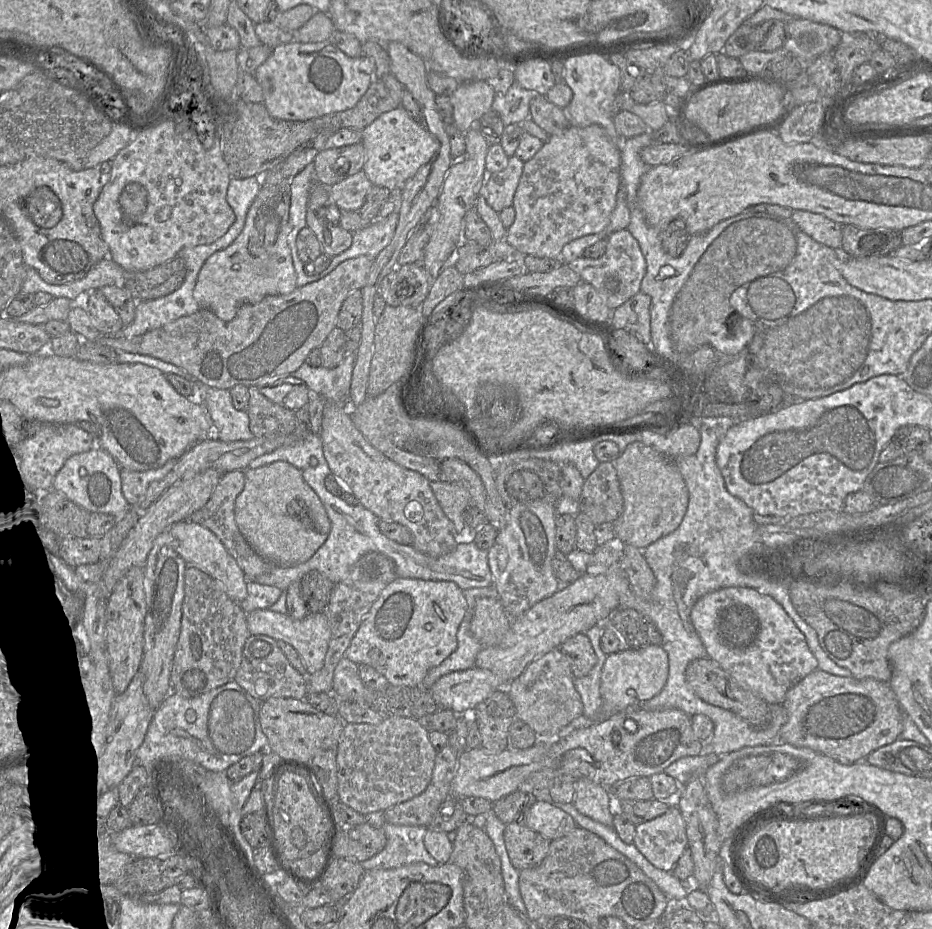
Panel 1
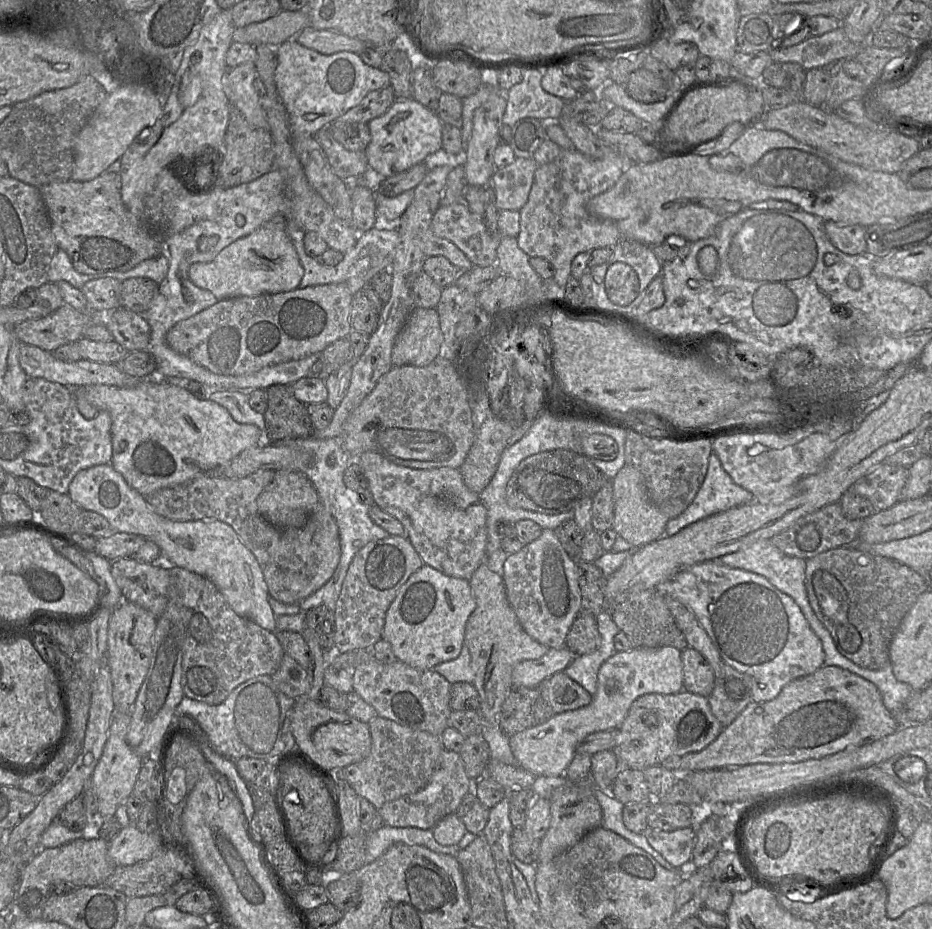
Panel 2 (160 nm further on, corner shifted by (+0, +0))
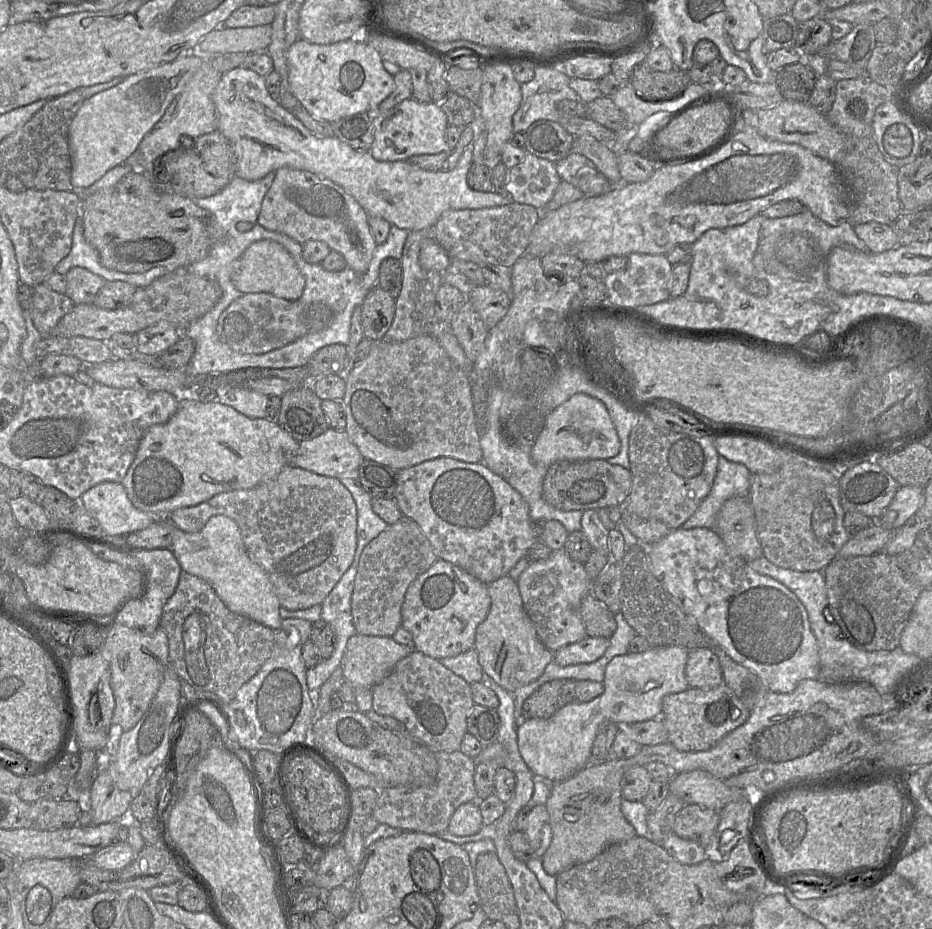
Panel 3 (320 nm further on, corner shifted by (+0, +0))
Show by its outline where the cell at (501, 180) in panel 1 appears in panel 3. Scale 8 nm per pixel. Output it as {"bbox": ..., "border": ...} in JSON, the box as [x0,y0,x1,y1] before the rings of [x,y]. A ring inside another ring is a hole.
{"bbox":[505,153,561,209],"border":[[[526,153],[519,164],[509,169],[505,193],[513,202],[542,209],[561,181],[555,162]]]}

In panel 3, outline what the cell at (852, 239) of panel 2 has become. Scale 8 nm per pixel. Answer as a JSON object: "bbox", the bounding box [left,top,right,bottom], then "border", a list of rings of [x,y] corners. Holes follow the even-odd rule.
{"bbox":[853,222,899,253],"border":[[[868,222],[855,225],[853,229],[872,253],[882,253],[899,245],[898,235],[892,225]]]}

